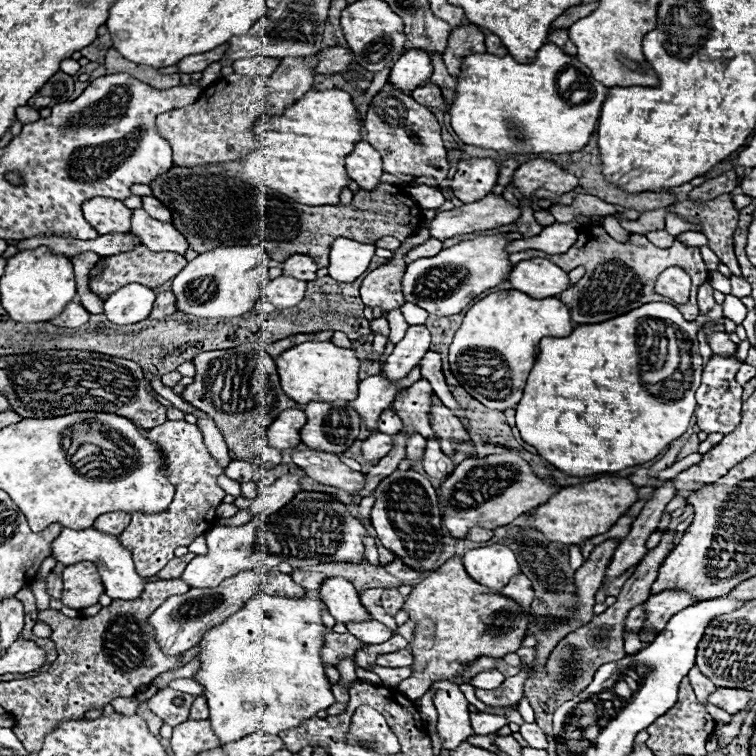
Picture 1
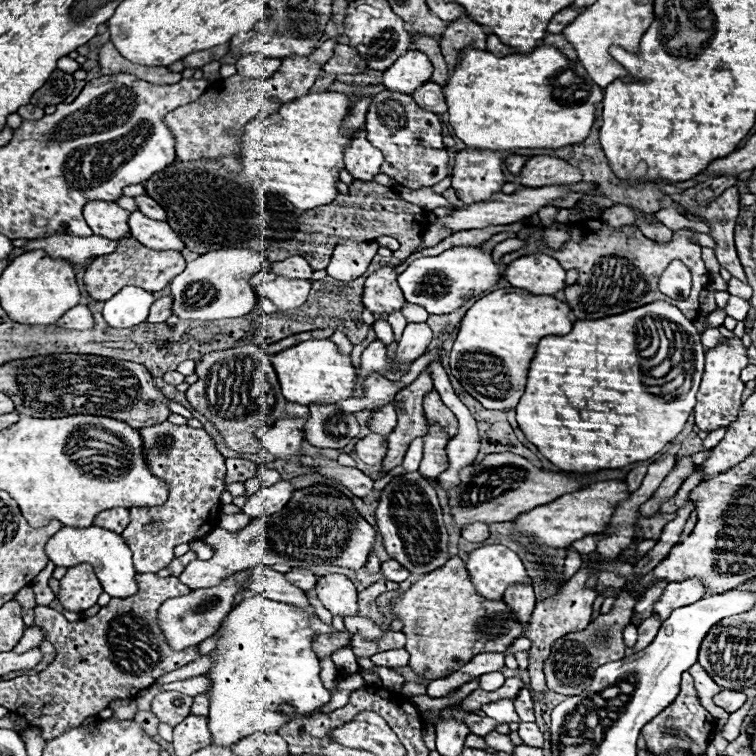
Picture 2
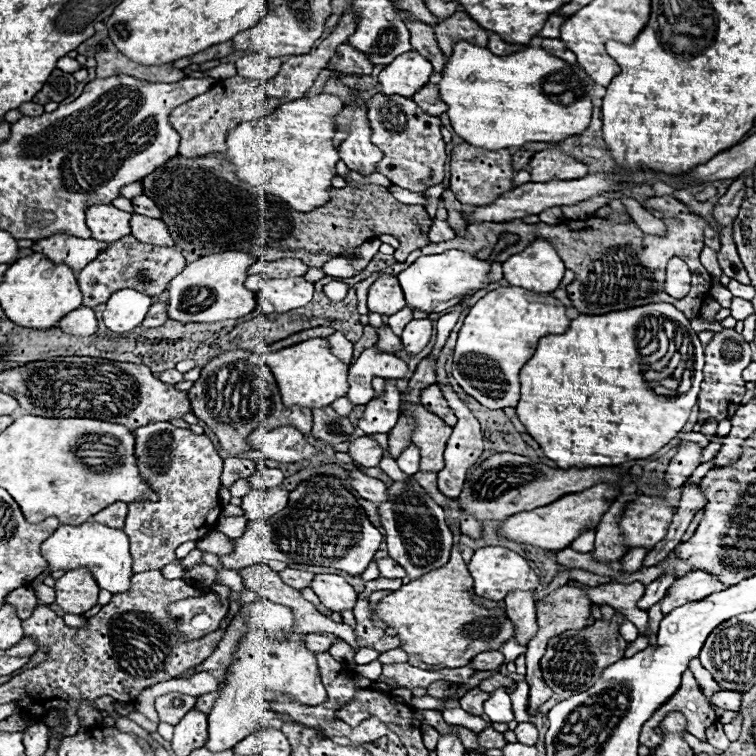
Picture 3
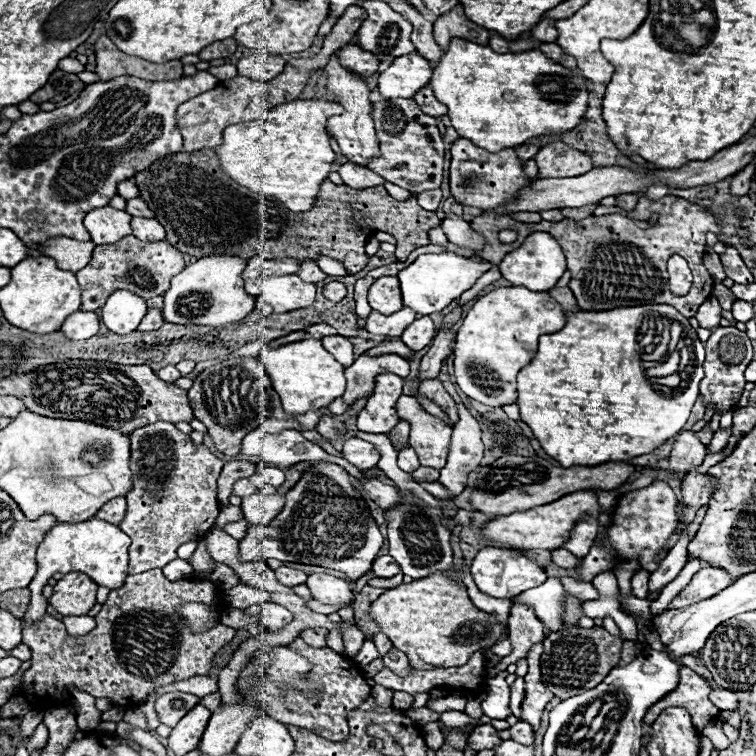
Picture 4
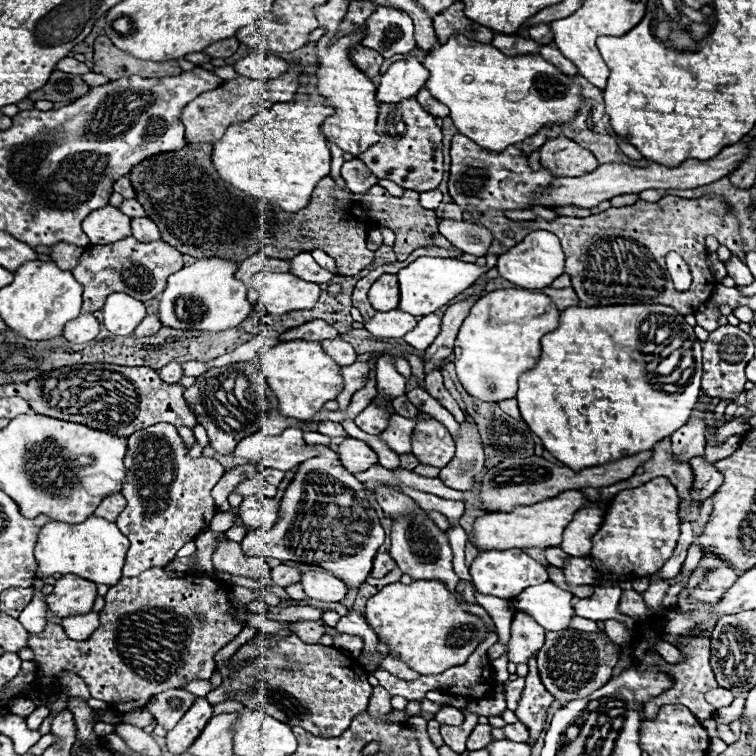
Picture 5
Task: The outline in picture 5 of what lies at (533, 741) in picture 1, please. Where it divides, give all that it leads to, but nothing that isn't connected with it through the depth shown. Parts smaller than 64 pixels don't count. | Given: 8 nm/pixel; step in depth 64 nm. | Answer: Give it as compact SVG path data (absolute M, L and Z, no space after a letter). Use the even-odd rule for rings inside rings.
M516 722L516 724L506 724L504 728L504 736L508 740L518 740L518 742L526 742L528 740L528 730L522 722Z

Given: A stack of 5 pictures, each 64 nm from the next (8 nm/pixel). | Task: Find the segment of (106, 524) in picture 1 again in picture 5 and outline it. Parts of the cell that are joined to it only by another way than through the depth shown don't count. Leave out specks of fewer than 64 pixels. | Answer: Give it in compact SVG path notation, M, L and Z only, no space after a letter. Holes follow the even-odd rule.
M112 494L112 496L106 496L106 498L100 502L100 506L94 510L94 514L96 514L96 516L102 516L102 518L106 518L106 520L110 520L110 522L116 522L118 512L122 512L124 506L126 506L124 496L122 496L122 494Z

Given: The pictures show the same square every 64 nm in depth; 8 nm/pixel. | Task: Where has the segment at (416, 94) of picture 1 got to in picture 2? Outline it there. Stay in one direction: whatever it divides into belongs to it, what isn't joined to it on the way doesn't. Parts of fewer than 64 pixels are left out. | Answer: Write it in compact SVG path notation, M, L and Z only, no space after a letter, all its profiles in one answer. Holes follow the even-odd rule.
M426 82L422 84L422 88L418 88L412 98L416 100L418 106L426 108L428 112L434 114L444 114L446 112L446 102L444 102L444 94L442 94L442 86L434 84L434 82Z

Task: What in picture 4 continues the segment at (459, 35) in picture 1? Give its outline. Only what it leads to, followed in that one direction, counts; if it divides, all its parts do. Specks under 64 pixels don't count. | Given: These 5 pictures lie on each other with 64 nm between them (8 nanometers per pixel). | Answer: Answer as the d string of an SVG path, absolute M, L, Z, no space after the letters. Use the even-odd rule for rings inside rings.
M462 4L454 6L450 12L438 16L434 20L434 38L436 42L446 48L446 44L454 38L454 36L462 36L466 40L474 40L476 44L488 44L490 32L478 24L474 24L472 20L468 20L464 16L464 8Z

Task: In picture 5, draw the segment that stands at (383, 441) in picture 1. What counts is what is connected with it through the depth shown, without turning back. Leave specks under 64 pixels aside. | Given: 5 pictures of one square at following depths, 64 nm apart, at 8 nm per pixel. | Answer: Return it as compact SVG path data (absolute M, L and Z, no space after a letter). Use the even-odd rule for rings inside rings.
M346 438L340 446L338 446L338 456L342 466L350 472L350 474L358 474L358 472L366 472L370 466L374 466L378 462L376 452L362 440L356 438Z

